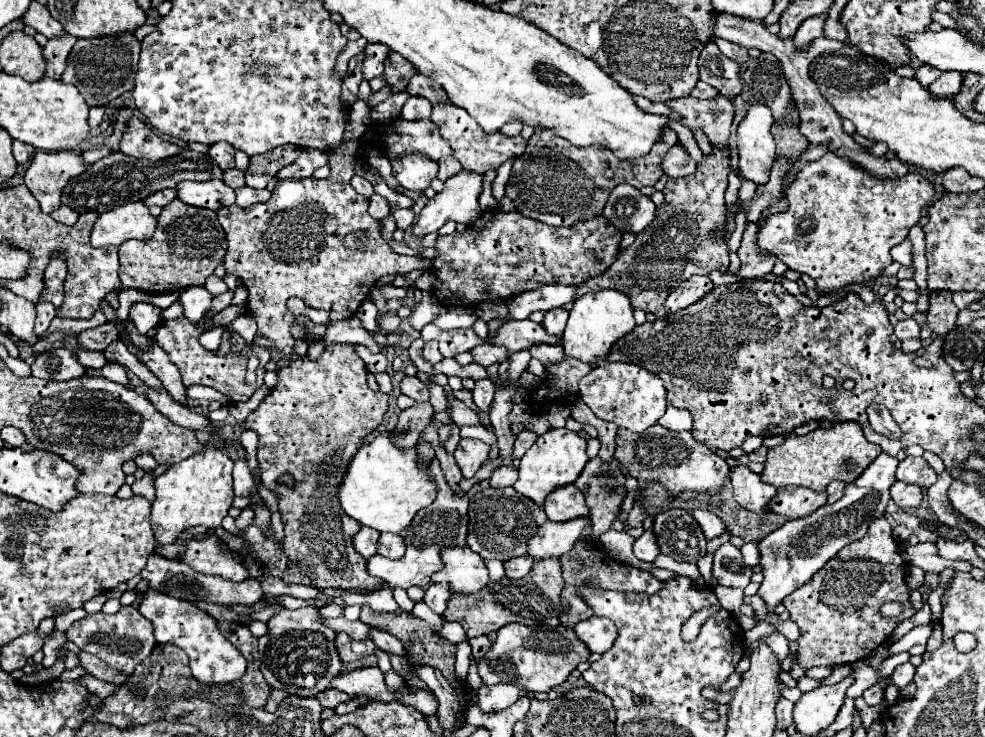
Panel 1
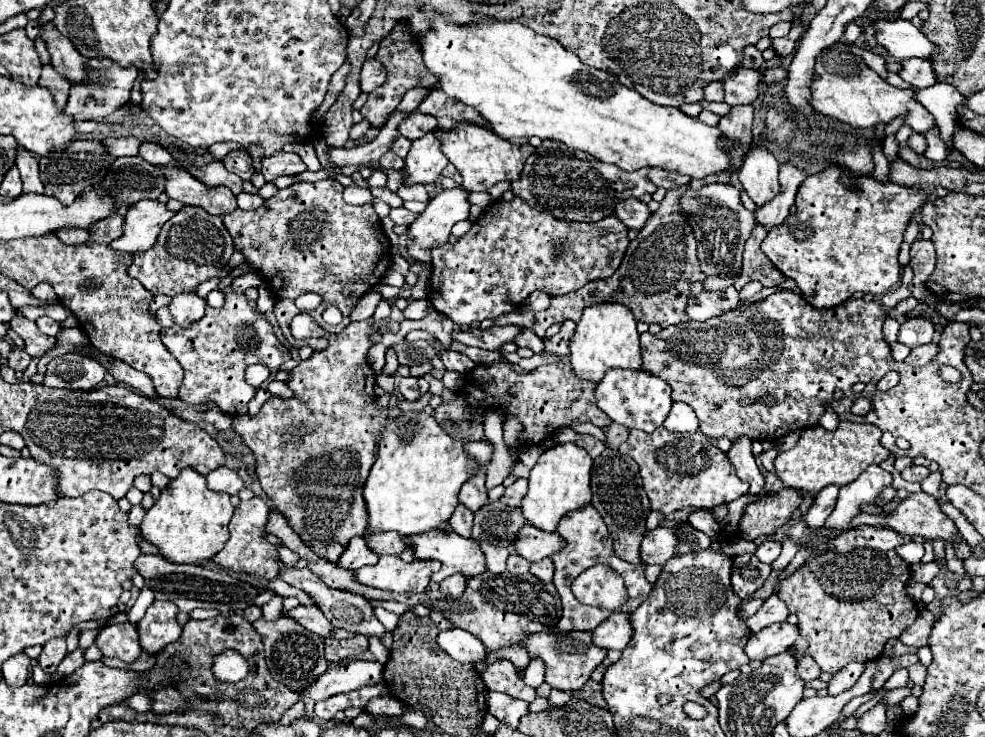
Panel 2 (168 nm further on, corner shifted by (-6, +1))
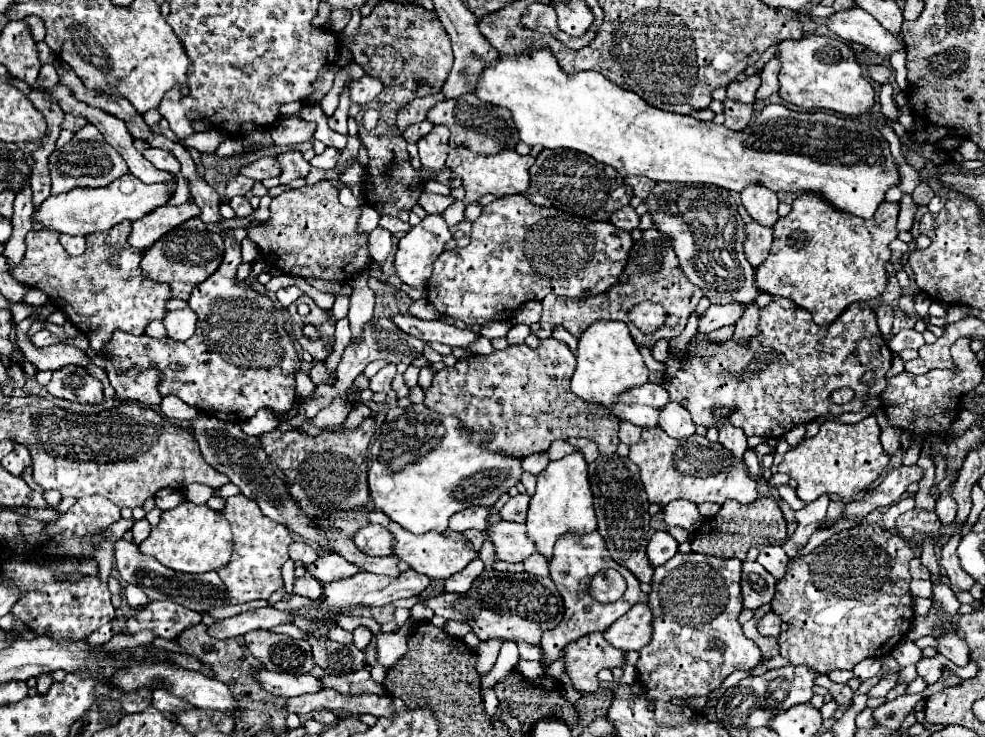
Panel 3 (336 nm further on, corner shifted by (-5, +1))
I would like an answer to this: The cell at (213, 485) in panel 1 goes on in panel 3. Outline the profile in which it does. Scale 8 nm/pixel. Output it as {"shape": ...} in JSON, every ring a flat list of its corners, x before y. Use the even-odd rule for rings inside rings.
{"shape":[[183,499,183,503,175,509,161,513,159,525,151,529,151,535,139,545,139,549,141,553,155,557,159,563,175,571,205,573,227,565,233,551,233,539,229,521,223,517,221,511,215,511,209,505,195,505]]}

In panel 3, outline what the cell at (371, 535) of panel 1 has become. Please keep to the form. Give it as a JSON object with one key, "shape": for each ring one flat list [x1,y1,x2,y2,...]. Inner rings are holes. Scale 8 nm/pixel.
{"shape":[[329,553,329,555,319,557,315,563,307,565,307,571,315,579,319,579,323,583,329,583,329,581,339,581,339,579,353,577,359,571,359,567,355,563,349,563,339,553]]}

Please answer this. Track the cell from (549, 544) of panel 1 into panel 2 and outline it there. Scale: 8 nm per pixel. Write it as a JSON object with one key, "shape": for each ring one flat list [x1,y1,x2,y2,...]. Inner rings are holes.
{"shape":[[526,523,516,533,516,541,512,541,512,545,518,555,528,559,530,563,536,563,536,561,560,551,564,541,558,533,546,533,546,531,540,531,540,529]]}

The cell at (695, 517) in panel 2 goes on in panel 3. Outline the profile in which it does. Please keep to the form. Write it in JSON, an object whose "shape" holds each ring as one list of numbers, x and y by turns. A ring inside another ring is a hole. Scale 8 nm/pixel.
{"shape":[[677,499,663,509,663,519,667,525,679,525,687,531,697,531,703,523,703,515,697,511,697,505,685,499]]}

